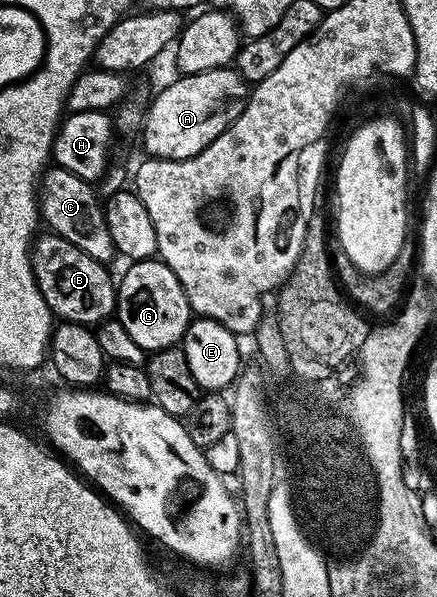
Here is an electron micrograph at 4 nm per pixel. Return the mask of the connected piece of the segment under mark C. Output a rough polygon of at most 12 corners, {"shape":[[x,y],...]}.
{"shape":[[56,166],[39,180],[52,231],[102,262],[115,256],[90,181]]}

